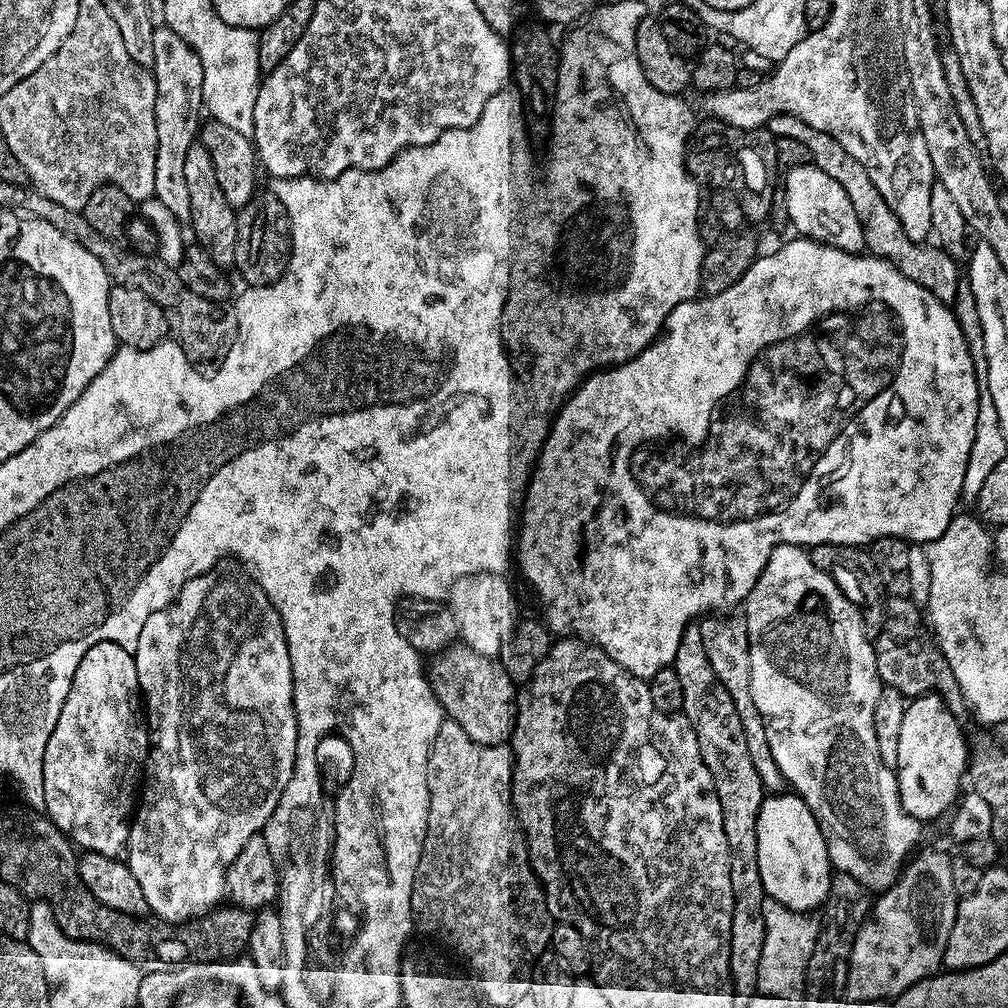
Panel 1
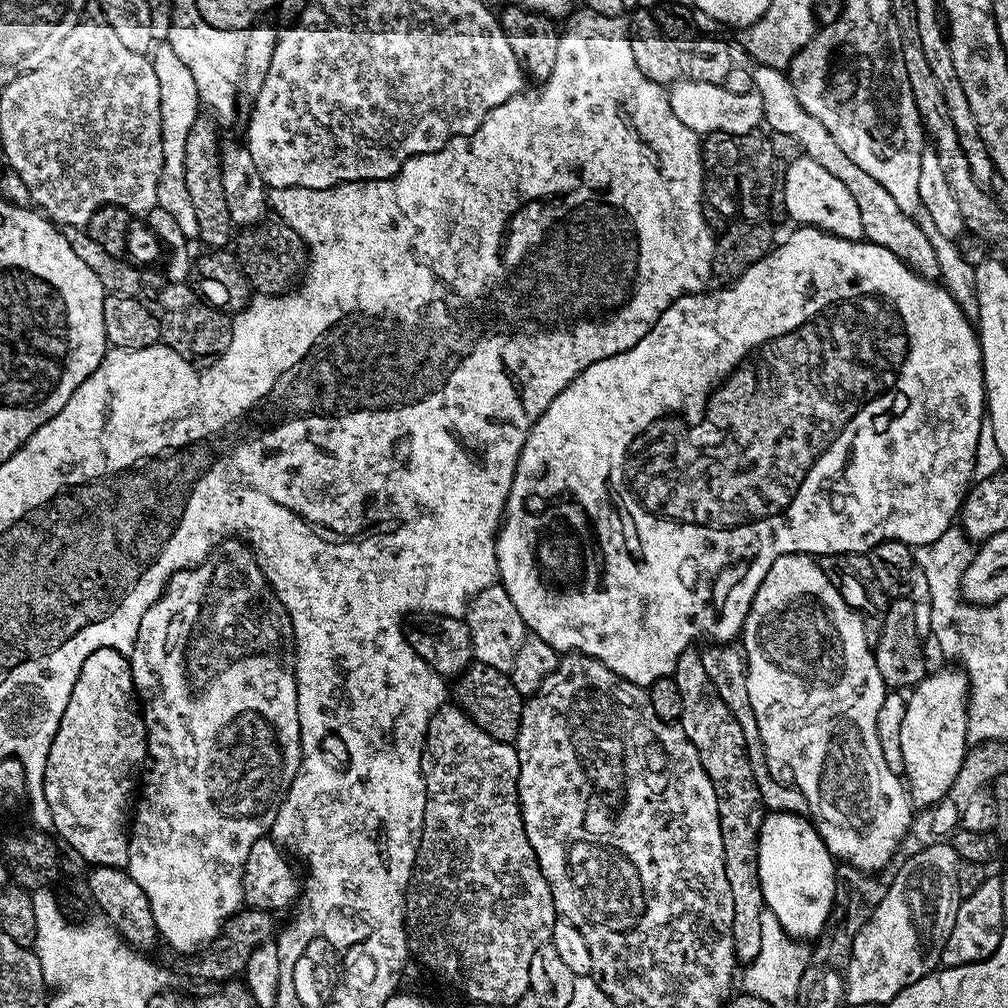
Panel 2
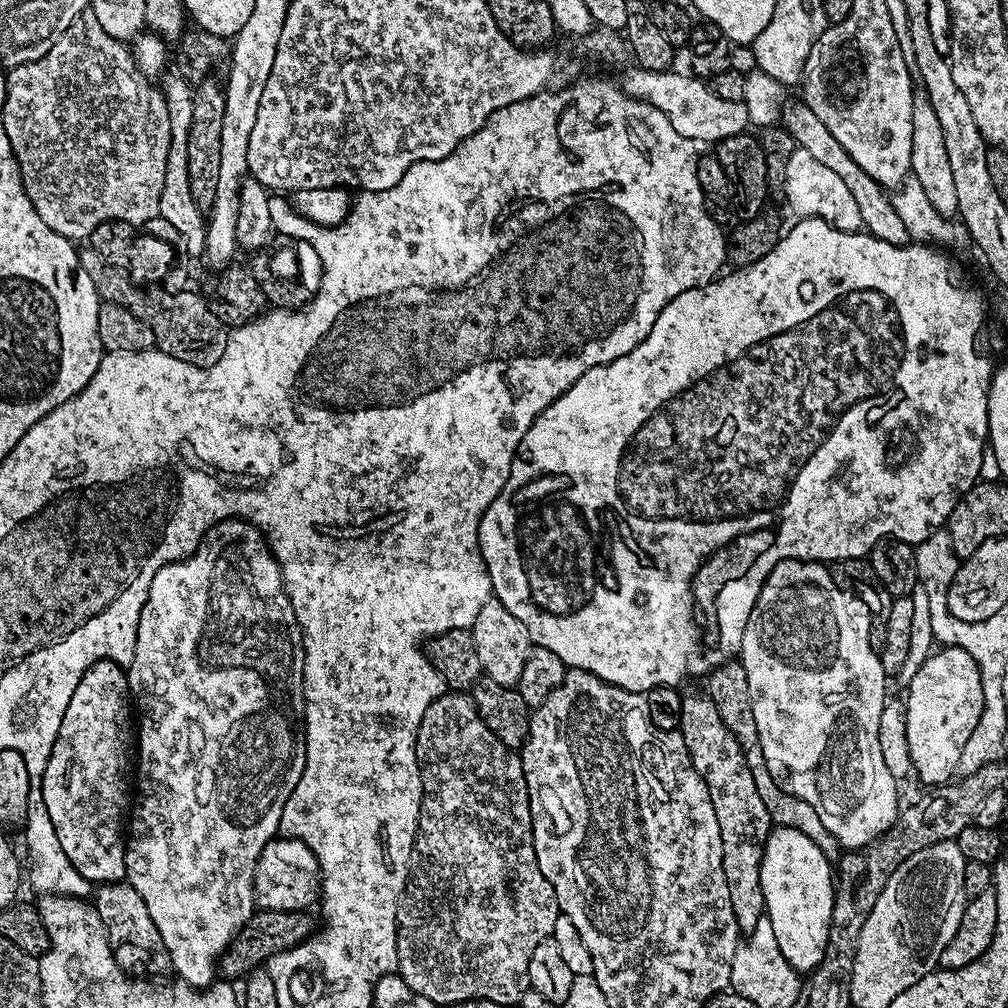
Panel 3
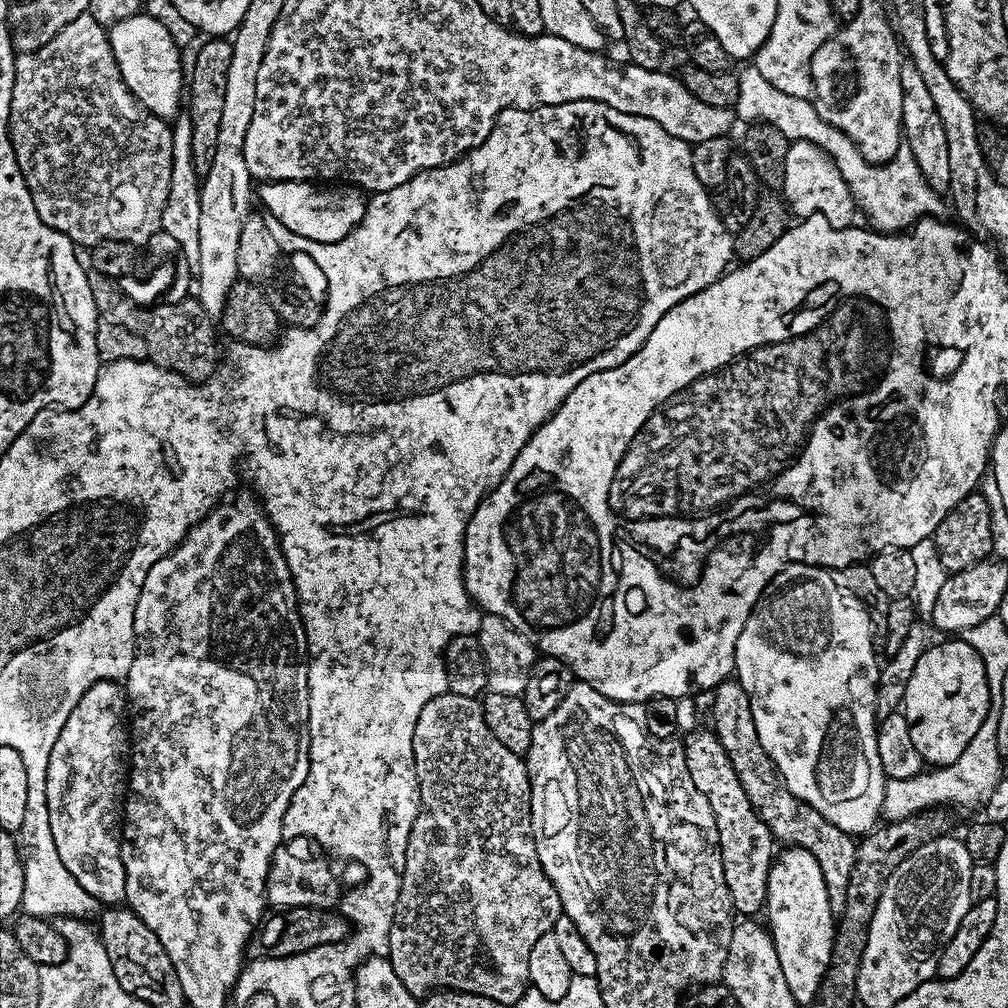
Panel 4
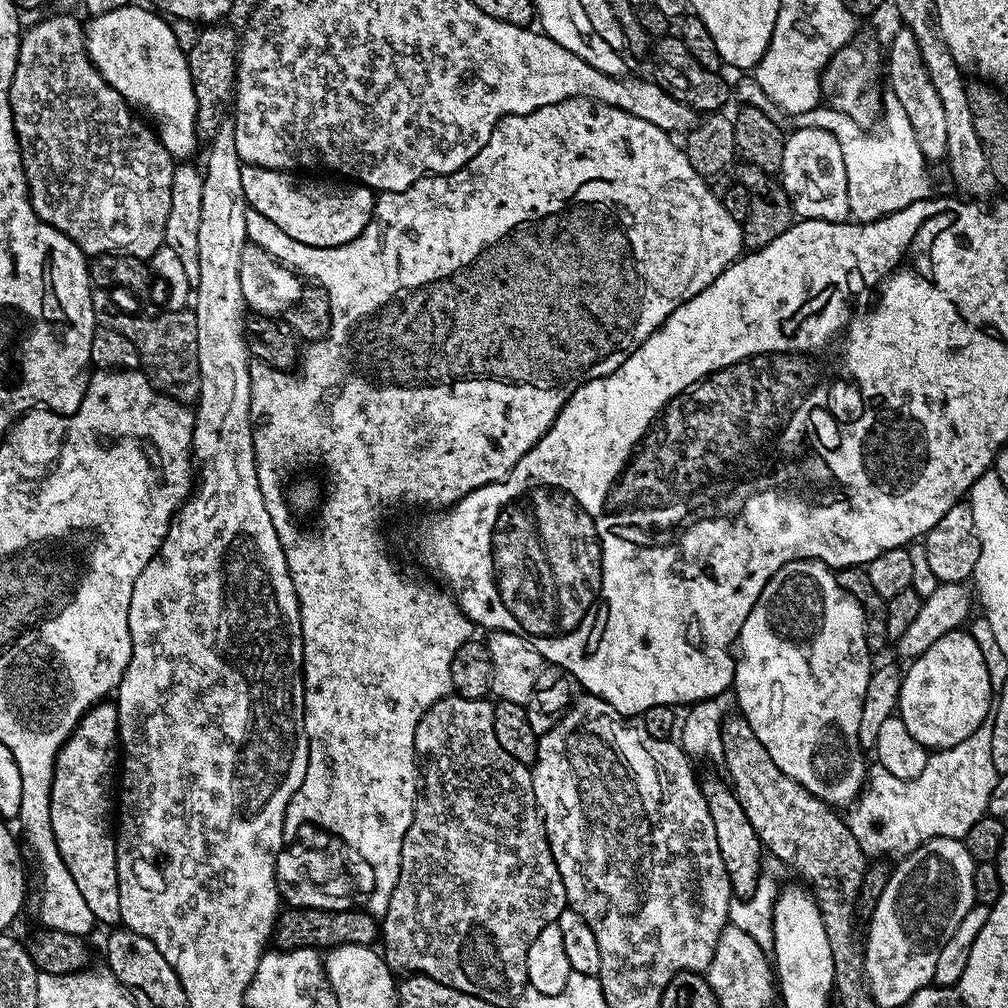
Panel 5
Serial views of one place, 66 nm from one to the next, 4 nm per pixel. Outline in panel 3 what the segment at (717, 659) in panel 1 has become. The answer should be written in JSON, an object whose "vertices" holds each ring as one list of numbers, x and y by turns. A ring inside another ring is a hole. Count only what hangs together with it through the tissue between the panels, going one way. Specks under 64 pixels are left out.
{"vertices":[[733,658,713,668,707,673,708,688,706,694,718,706,718,714,722,714,722,722,726,722,726,730,738,738,738,746,742,746,744,760,750,766,750,774,754,776,754,786,758,786,758,794,762,794,762,802,766,802,766,810,772,815,773,825,782,828,793,828,802,830,806,838,810,838,818,847,823,850,830,858,835,857,838,852,836,840,822,826,822,818,814,811,814,806,802,798,792,795,791,791,782,789,776,785,776,780,772,777,773,769,769,761,764,759,764,751,758,738,758,726,754,726,754,706,750,698,750,682,746,682,746,670,739,659],[769,768,769,769,768,769],[836,852,836,853,835,853]]}

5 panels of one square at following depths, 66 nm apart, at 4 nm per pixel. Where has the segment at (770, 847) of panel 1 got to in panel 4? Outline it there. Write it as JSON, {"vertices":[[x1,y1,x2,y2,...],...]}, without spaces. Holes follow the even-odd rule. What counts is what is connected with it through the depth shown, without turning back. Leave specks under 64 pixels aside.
{"vertices":[[791,846,785,847,783,851,781,856,779,853,773,859,768,875,767,923,778,950,778,962,782,962,786,986,790,986,790,994,794,994,797,1005,808,1006,830,966,832,939,836,937,834,913,826,894,822,870,814,854,805,848]]}

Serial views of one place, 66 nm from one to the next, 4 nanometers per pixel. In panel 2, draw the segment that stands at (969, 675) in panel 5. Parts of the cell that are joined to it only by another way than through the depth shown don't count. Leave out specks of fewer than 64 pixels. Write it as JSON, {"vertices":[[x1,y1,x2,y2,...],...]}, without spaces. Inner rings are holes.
{"vertices":[[944,668,941,672,933,671,925,676,911,689,907,697,906,718,902,718,902,762,904,763,902,776,906,781,908,795,916,806,936,804,944,797,946,790,950,790,954,778,958,778,958,770,969,747,968,677,963,671,952,668]]}

